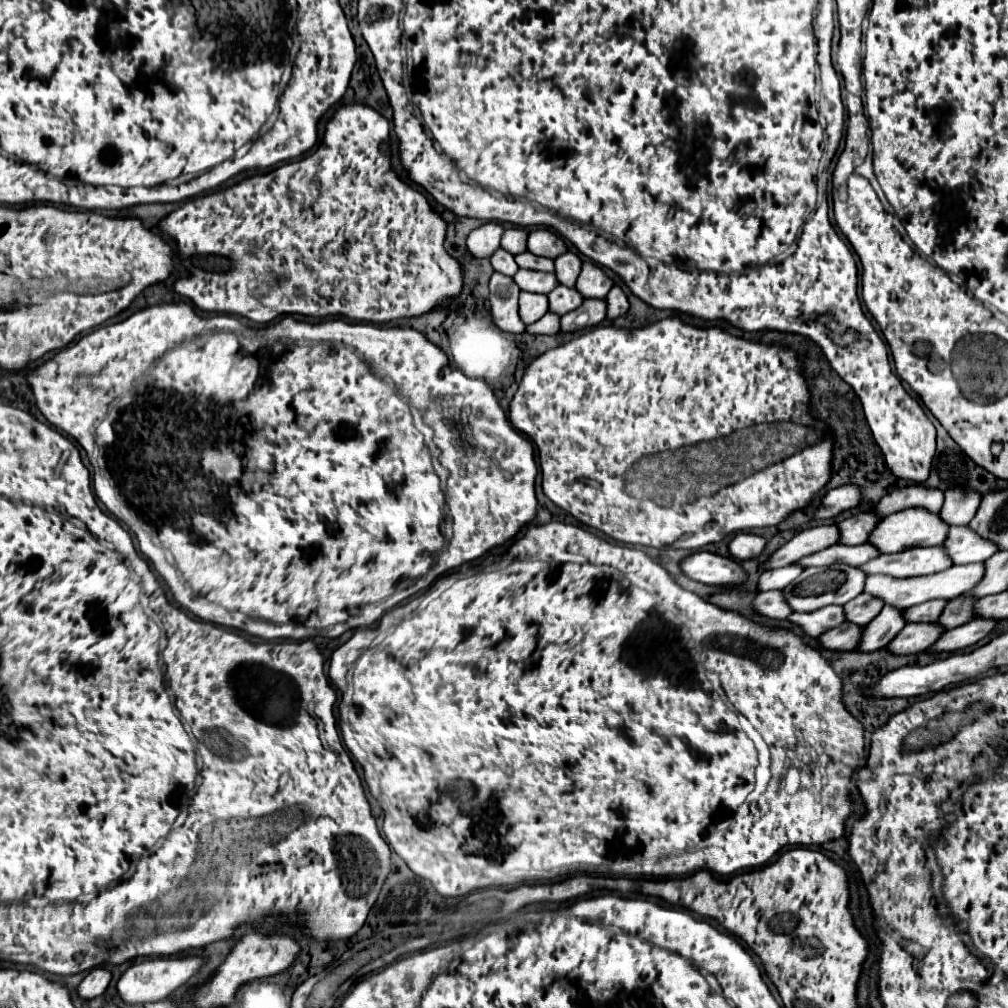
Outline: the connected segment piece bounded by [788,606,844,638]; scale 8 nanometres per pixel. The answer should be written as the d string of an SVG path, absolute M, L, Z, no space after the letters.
M824 606L822 610L814 610L814 614L790 614L788 620L792 624L798 624L802 632L810 638L818 638L822 632L840 626L844 622L842 608L840 606Z

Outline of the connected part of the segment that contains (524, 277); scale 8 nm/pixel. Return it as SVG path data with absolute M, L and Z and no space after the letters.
M518 270L512 278L520 290L534 292L534 294L548 294L558 286L558 280L554 274L538 274L532 270Z

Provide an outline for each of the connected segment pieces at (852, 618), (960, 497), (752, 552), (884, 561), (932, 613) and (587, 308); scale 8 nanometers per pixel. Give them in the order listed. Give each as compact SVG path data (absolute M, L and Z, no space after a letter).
M860 594L858 598L854 598L854 602L846 602L846 606L842 608L846 622L866 626L866 622L872 622L874 616L878 616L878 612L882 610L882 602L870 598L870 594Z
M946 490L946 500L940 510L940 518L948 526L966 526L970 518L974 518L978 502L978 494L962 494L962 490Z
M738 532L730 544L728 544L728 552L732 558L736 560L748 560L758 556L766 546L766 540L756 536L756 534L746 534L746 532Z
M940 546L932 548L912 548L898 554L880 554L872 558L860 570L870 574L886 574L894 578L908 578L908 576L928 576L950 568L952 562L946 558L946 552Z
M938 600L938 602L924 602L922 606L912 606L908 610L904 610L904 618L906 622L936 622L938 614L942 614L946 602Z
M584 300L580 308L564 314L560 318L561 332L574 332L574 330L598 326L606 318L606 302L604 300Z

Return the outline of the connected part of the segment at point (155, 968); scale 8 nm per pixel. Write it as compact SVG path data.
M160 958L160 960L144 960L140 964L130 966L118 980L116 990L122 1002L136 1006L136 1004L150 1004L168 998L178 986L186 984L188 978L204 964L202 958L182 958L182 960L170 960L170 958Z

